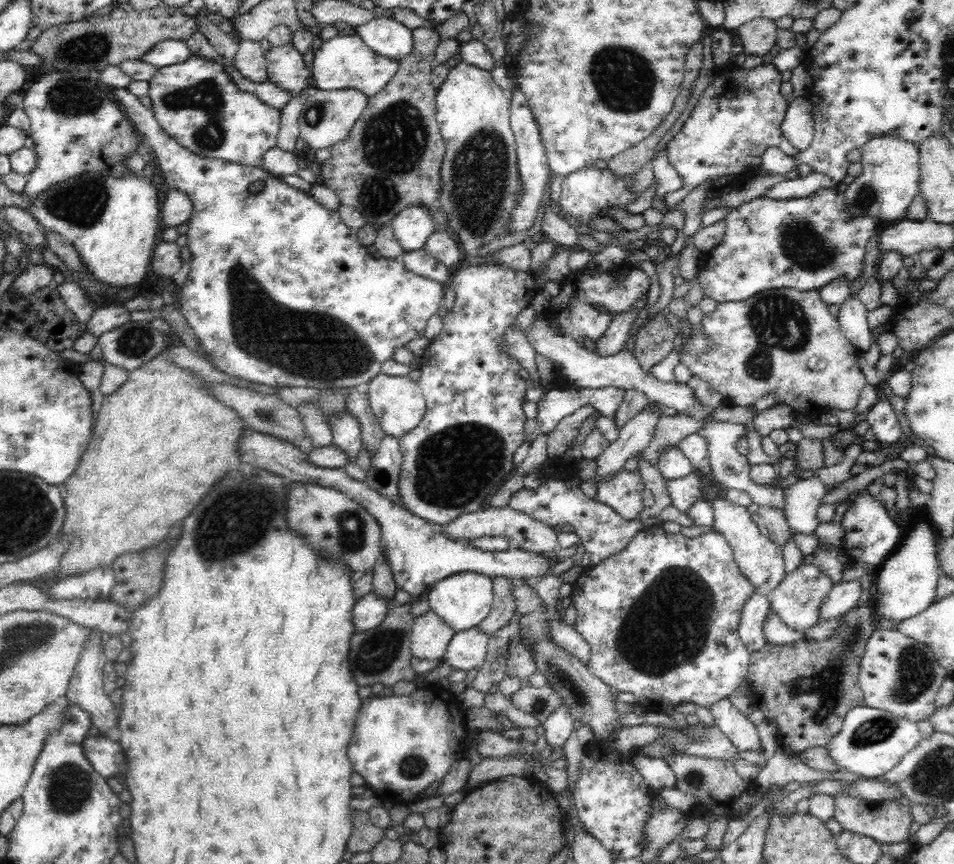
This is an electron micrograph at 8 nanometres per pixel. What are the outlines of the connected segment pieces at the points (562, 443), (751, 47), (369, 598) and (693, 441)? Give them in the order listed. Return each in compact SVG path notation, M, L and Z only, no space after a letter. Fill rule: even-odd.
M584 406L556 423L548 433L547 456L549 458L562 456L570 448L570 442L576 438L582 423L594 412L591 406Z
M754 18L738 27L738 38L744 54L762 58L776 44L776 22L768 18Z
M370 592L362 597L352 609L352 627L354 633L373 630L385 620L388 600Z
M696 431L683 438L677 446L682 451L682 454L692 463L693 469L698 476L701 476L704 484L713 484L715 476L712 474L710 449L708 449L706 437Z

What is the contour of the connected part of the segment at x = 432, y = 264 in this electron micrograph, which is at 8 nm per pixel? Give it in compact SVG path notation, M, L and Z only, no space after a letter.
M423 248L406 251L402 259L406 269L417 276L428 278L438 283L445 283L450 280L449 266L438 261Z

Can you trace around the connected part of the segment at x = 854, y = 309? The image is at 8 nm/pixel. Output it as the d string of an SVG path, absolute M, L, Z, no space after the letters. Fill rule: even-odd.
M850 296L841 304L839 313L835 316L843 335L861 354L868 352L871 346L867 312L866 307L856 296Z

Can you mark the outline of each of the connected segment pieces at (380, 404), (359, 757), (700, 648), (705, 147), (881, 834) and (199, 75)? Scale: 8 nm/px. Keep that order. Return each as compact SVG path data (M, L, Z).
M384 373L377 374L364 387L369 398L372 413L376 416L386 435L399 439L408 431L414 430L426 415L426 401L418 383L412 381L408 375L390 376Z
M420 683L411 695L362 698L348 748L352 768L363 776L370 793L385 801L407 804L418 800L463 758L462 740L467 736L464 715L450 691L441 690L441 684L436 683Z
M650 528L642 530L632 538L626 550L620 554L614 554L610 558L604 559L596 566L584 570L578 580L566 591L571 596L571 602L576 609L574 618L574 630L582 636L582 639L591 647L591 660L586 666L602 683L606 684L612 692L626 692L634 695L636 704L640 706L644 713L666 713L670 706L678 704L692 703L700 708L710 709L713 704L729 699L729 697L747 682L748 669L751 664L751 653L744 645L738 633L738 619L740 619L740 609L743 602L748 600L747 596L754 591L753 586L742 576L737 562L733 557L733 550L730 548L724 535L712 530L694 538L684 540L680 533L676 536L664 534L662 529Z
M760 64L752 70L732 70L732 68L718 68L716 70L714 84L706 89L704 96L699 98L700 104L692 110L690 120L686 120L686 126L674 139L668 142L669 162L672 162L677 174L680 174L682 186L680 186L680 198L685 198L696 186L705 180L713 185L718 178L733 178L736 184L736 176L740 176L744 170L752 168L760 172L760 154L769 147L780 148L789 156L796 156L798 151L783 136L781 122L786 109L786 98L780 95L780 74L772 65Z
M858 795L835 797L834 817L842 828L850 830L859 835L872 837L879 843L907 842L910 838L911 814L908 806L898 805L892 800L886 801L866 801Z
M192 52L184 62L157 68L147 82L149 84L148 96L152 104L150 110L156 122L164 133L168 134L168 137L175 139L176 143L185 150L202 158L216 158L226 163L237 163L267 171L264 157L268 150L277 147L280 110L258 99L254 94L238 88L220 62Z

